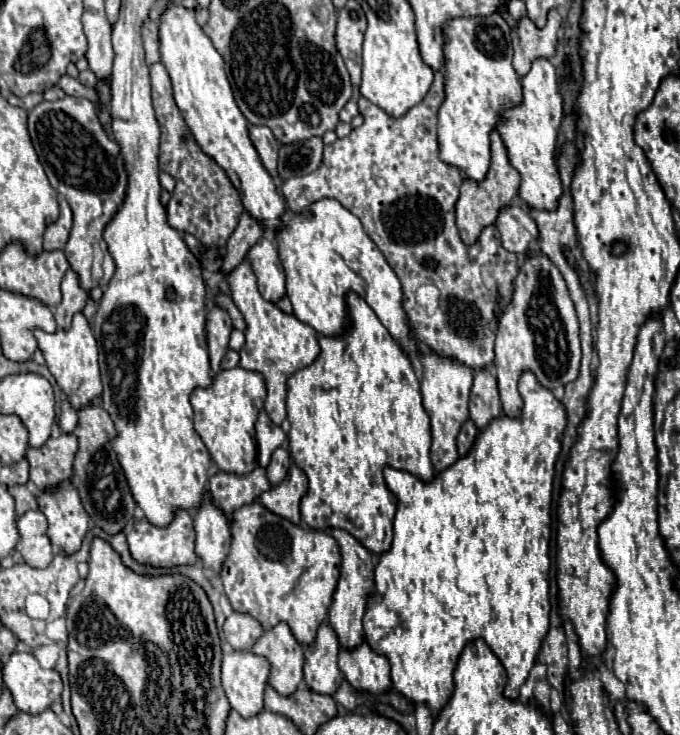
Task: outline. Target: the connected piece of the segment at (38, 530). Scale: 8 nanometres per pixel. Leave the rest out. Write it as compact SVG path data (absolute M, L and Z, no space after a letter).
M28 510L18 518L18 550L24 556L26 564L34 568L46 568L54 558L46 530L48 522L40 510Z

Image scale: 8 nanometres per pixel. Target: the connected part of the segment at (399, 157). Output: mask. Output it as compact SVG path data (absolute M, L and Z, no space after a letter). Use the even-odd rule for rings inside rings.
M438 70L434 72L434 82L432 82L432 88L430 92L426 94L424 102L420 102L418 106L414 106L412 110L408 110L408 114L404 114L404 118L388 118L388 114L384 114L378 106L374 106L372 102L368 102L366 98L360 98L358 100L358 108L360 108L360 114L364 116L364 124L356 130L352 130L346 138L342 140L336 140L334 144L328 144L324 146L324 158L322 158L322 164L318 170L314 170L312 174L304 174L304 176L292 176L288 178L286 182L280 184L280 192L286 196L286 202L288 202L288 208L290 212L294 214L304 214L308 212L308 206L312 206L314 202L318 200L324 200L324 198L334 198L338 200L346 210L350 210L354 216L358 216L358 220L362 222L364 226L364 232L368 234L368 238L378 246L378 250L384 254L384 258L388 260L388 264L392 266L392 270L398 274L398 278L402 280L402 286L404 286L404 310L410 318L410 324L414 328L414 332L418 334L420 342L424 342L426 346L430 346L438 356L442 358L452 358L454 362L460 362L472 370L484 370L484 368L490 368L494 364L494 340L496 340L496 332L498 332L498 316L502 312L502 308L506 306L506 302L510 302L510 298L514 296L514 280L518 276L518 258L516 254L508 252L502 248L502 242L500 242L500 232L490 226L486 230L482 230L478 242L474 246L464 246L460 236L458 236L458 228L456 228L456 222L454 222L454 204L460 196L460 186L464 182L462 174L454 168L454 166L448 166L440 160L440 152L438 152L438 132L436 132L436 124L438 124L438 108L442 106L444 102L444 84L446 84L446 78L444 78L444 72ZM424 282L436 282L438 288L440 288L440 302L438 302L438 308L434 314L426 314L426 310L422 306L418 306L416 302L416 288Z

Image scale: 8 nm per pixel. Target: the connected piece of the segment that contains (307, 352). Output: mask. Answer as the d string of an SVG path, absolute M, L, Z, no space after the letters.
M248 258L236 270L232 270L226 276L226 280L230 284L234 304L240 308L240 312L244 314L244 318L248 322L246 344L240 350L240 366L264 376L266 390L268 390L264 410L266 410L266 414L270 416L270 420L274 424L282 424L286 420L288 378L294 372L310 366L320 354L316 330L312 330L312 326L300 322L296 316L284 314L278 306L274 306L270 302L264 302L264 298L258 292L256 276L252 272L252 266L250 266Z

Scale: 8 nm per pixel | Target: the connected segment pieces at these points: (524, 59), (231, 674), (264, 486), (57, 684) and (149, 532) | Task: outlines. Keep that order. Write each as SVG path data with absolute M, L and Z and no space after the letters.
M550 10L548 22L544 28L536 28L530 18L522 18L518 28L512 32L514 46L514 70L518 78L524 78L538 58L552 58L558 46L558 32L562 28L562 14Z
M226 652L222 660L222 688L230 706L242 716L252 718L264 710L264 690L270 678L270 664L252 652Z
M260 466L248 476L216 472L208 480L212 504L224 512L228 524L234 522L234 510L238 510L246 504L252 504L254 500L260 498L260 494L268 492L270 488L272 486L266 478L266 470Z
M14 652L2 662L4 686L12 692L18 710L38 714L60 698L62 680L56 670L42 670L30 652Z
M180 510L176 512L176 518L168 528L156 528L148 520L136 522L128 532L128 546L130 554L138 564L150 566L150 568L174 568L174 566L194 566L198 562L194 552L194 520L188 512Z

